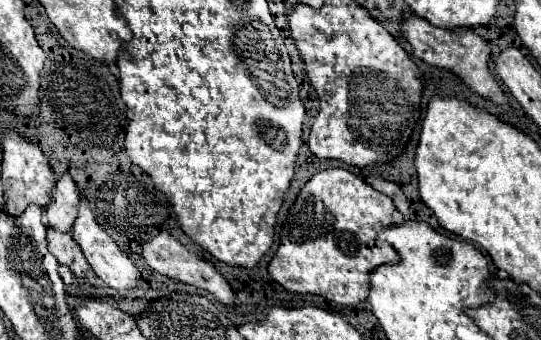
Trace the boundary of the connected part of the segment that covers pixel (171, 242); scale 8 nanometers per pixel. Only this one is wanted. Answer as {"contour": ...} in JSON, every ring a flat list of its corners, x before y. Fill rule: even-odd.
{"contour":[[162,232,158,234,156,238,152,238,150,242,144,244,144,252,142,252,146,264,156,270,158,274,164,274,168,278,174,278,178,282,184,282,184,284,190,284,190,286,196,286,200,290,206,290,210,292,212,296,216,296,218,302,226,304,226,306,232,306,234,304,234,292,230,288,230,284,214,270,212,264,206,264,202,258,198,258,194,252,190,252,186,246,182,246,174,236,170,236,168,232]]}

